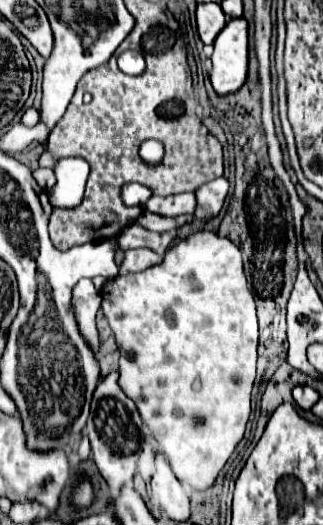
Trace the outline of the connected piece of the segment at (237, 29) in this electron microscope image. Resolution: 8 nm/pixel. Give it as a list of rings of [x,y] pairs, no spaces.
[[[230,20],[214,42],[210,82],[218,96],[238,92],[248,80],[248,22]]]

